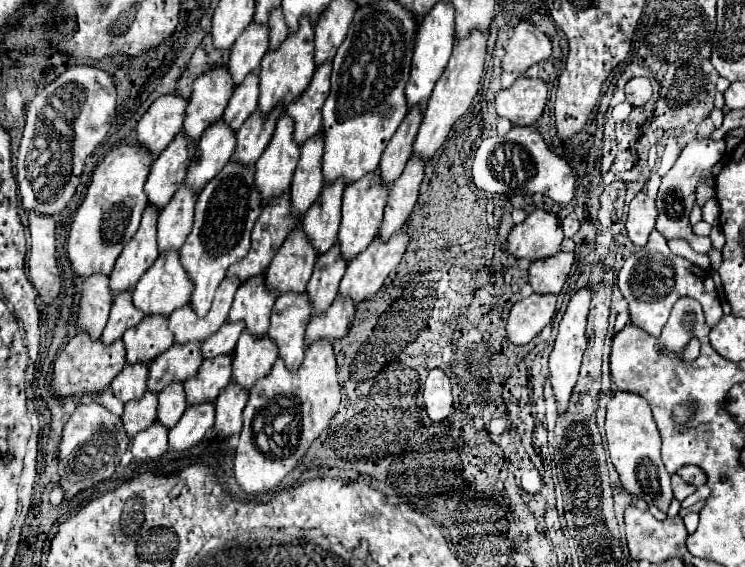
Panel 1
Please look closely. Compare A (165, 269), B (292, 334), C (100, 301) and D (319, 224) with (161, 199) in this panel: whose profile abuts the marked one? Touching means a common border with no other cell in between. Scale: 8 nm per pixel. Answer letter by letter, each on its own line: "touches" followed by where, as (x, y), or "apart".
A: apart
B: apart
C: apart
D: apart

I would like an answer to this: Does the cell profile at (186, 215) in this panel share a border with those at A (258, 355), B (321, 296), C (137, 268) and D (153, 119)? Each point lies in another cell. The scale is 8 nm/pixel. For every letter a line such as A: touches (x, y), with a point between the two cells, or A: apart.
A: apart
B: apart
C: touches (156, 232)
D: apart

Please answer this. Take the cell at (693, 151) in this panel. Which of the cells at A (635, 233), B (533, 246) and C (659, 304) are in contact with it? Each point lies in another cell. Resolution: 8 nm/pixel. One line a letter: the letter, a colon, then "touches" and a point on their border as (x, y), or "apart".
A: touches (657, 213)
B: apart
C: touches (661, 235)

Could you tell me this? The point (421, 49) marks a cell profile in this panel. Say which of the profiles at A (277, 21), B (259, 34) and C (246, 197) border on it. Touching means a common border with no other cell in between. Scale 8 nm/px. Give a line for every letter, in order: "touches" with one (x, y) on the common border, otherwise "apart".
A: apart
B: apart
C: apart

